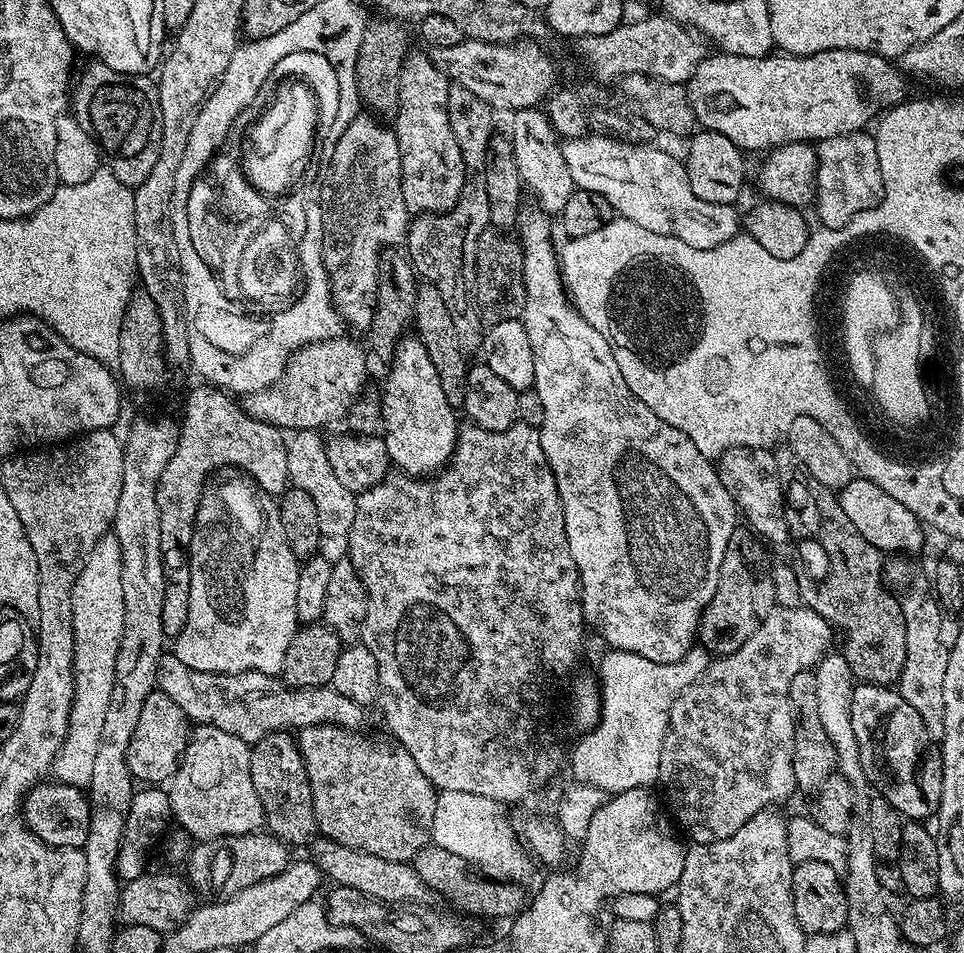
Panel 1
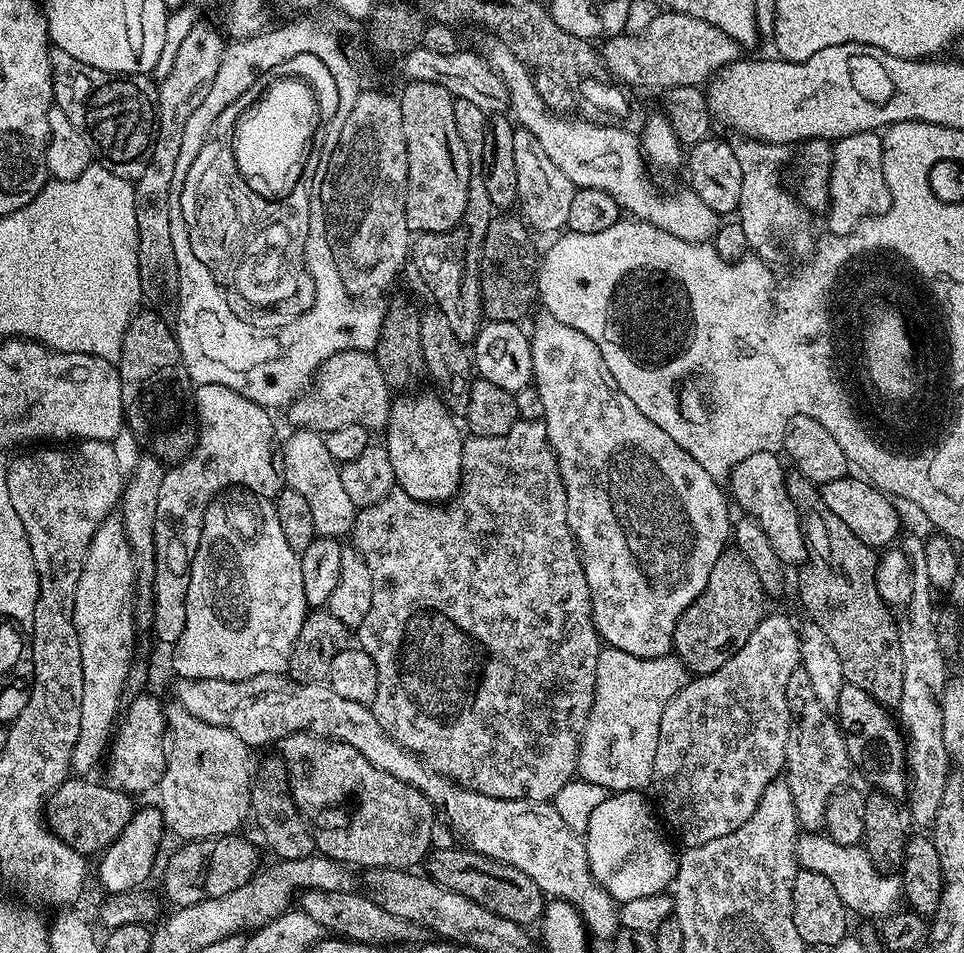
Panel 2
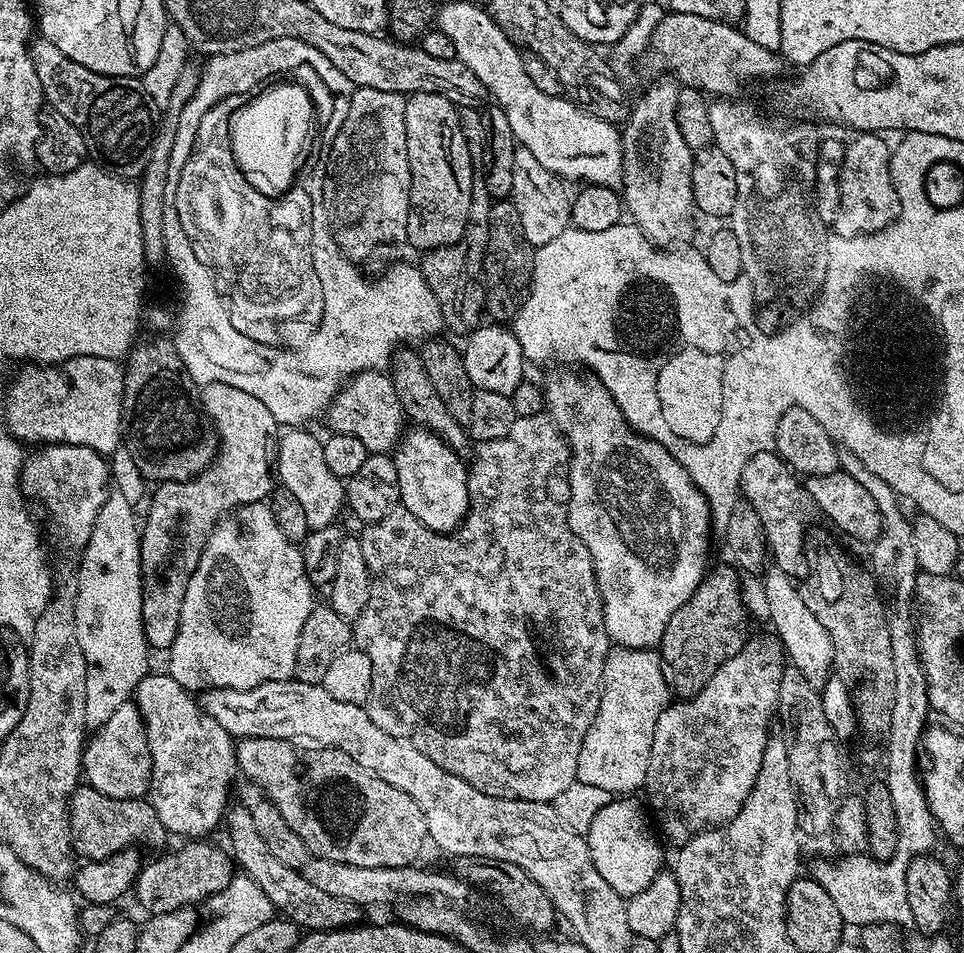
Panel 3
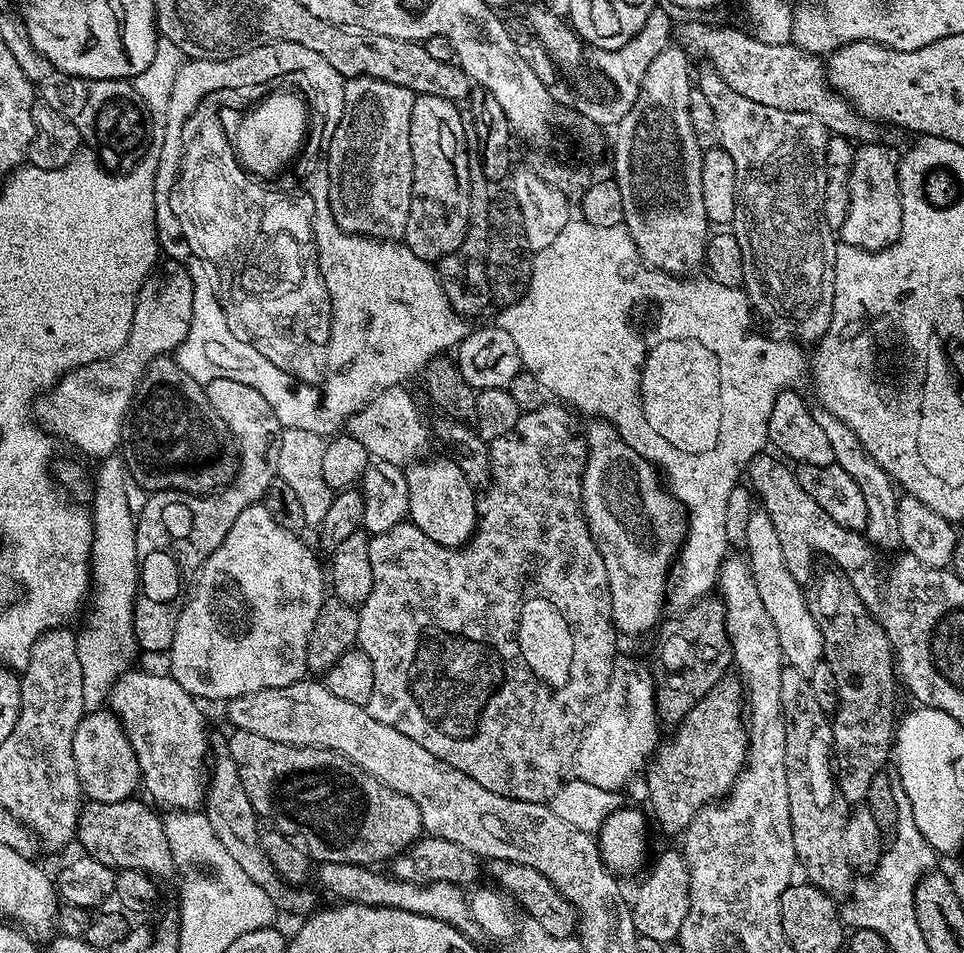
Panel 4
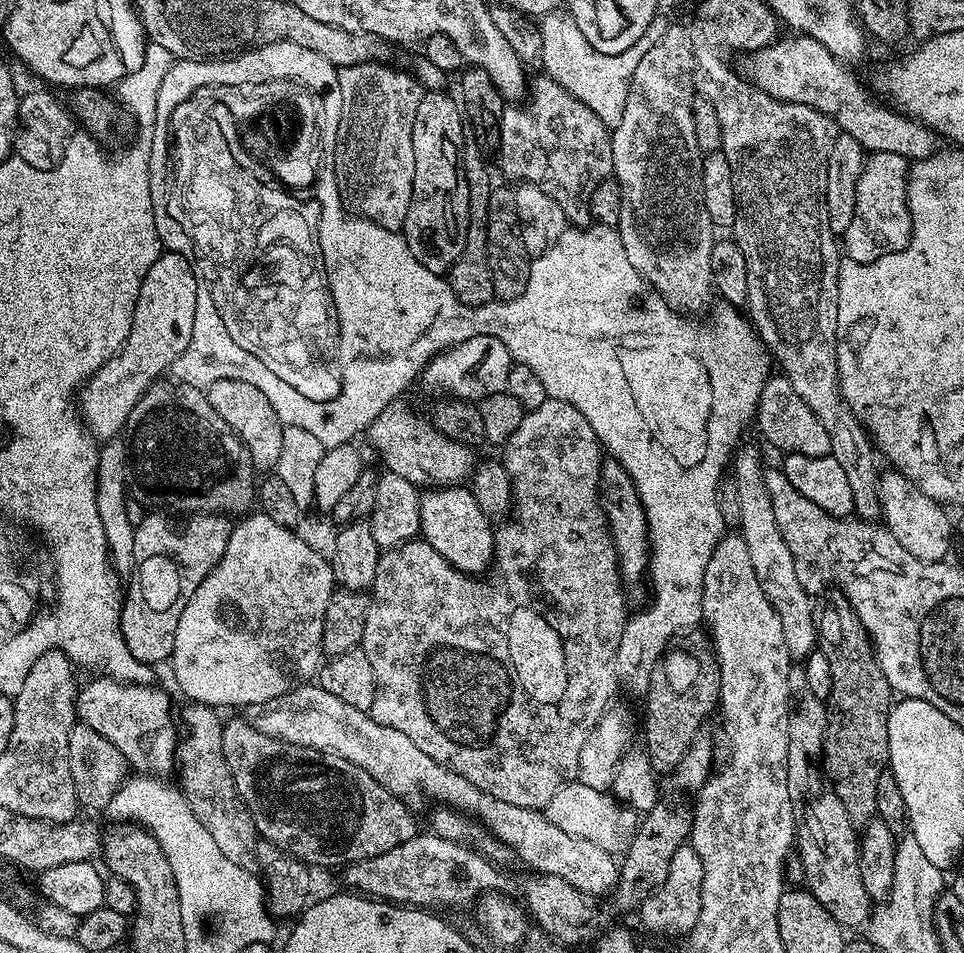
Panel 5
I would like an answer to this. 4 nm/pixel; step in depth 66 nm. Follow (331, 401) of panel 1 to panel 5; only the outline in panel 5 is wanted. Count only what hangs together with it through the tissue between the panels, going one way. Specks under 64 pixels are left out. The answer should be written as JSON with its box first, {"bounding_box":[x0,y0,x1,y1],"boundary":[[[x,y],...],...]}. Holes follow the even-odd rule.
{"bounding_box":[366,402,477,490],"boundary":[[[404,402],[392,404],[368,427],[366,439],[380,455],[387,471],[406,478],[406,482],[420,490],[460,486],[471,477],[477,463],[473,449],[466,444],[455,444],[432,424],[431,419],[415,416]]]}

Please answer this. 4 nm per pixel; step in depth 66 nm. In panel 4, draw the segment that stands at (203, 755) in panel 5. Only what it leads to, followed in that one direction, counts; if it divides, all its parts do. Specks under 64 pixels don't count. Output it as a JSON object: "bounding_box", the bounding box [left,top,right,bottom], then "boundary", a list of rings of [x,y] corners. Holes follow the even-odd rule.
{"bounding_box":[202,742,318,918],"boundary":[[[220,742],[220,745],[217,746],[215,745],[214,748],[215,756],[216,756],[216,761],[215,756],[214,759],[211,761],[210,764],[210,775],[207,777],[206,780],[206,791],[204,794],[204,803],[202,805],[202,811],[205,816],[207,816],[208,821],[210,822],[210,826],[214,826],[214,834],[218,834],[218,838],[220,841],[222,841],[222,846],[226,846],[226,854],[230,854],[230,858],[234,858],[234,862],[238,862],[238,866],[242,866],[242,871],[247,874],[248,877],[250,877],[251,880],[256,883],[258,886],[262,886],[262,890],[266,890],[266,894],[270,894],[270,898],[274,902],[274,906],[279,910],[281,913],[284,912],[289,912],[290,915],[292,916],[300,916],[299,918],[307,918],[312,915],[313,912],[317,911],[318,908],[318,903],[316,904],[316,896],[314,893],[311,892],[310,889],[308,889],[308,886],[293,886],[290,884],[287,884],[283,878],[278,874],[278,870],[274,870],[274,862],[270,862],[270,858],[266,854],[266,850],[262,847],[260,844],[260,841],[258,839],[262,828],[261,825],[256,825],[258,823],[258,817],[256,814],[256,811],[254,810],[254,806],[250,806],[250,798],[246,798],[246,790],[242,790],[242,778],[238,778],[238,766],[234,766],[234,758],[230,753],[228,752],[228,745],[227,743]]]}

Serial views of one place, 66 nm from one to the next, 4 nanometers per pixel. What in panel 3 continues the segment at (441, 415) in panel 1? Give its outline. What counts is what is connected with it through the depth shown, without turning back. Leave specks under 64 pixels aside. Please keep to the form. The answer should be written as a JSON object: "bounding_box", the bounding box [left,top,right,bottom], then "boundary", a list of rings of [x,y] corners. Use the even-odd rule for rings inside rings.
{"bounding_box":[394,426,468,532],"boundary":[[[416,426],[405,431],[394,449],[398,470],[398,490],[403,511],[414,514],[418,522],[435,532],[456,531],[468,512],[468,468],[461,453],[427,428]]]}

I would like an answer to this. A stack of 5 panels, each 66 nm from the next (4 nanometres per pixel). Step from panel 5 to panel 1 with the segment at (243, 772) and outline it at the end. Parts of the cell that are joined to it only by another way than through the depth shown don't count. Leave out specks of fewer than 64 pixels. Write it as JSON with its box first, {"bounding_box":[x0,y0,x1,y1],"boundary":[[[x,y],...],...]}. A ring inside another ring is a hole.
{"bounding_box":[299,724,437,862],"boundary":[[[336,724],[299,729],[317,829],[327,839],[366,854],[410,862],[432,839],[437,789],[406,749],[392,742],[379,744],[362,733]]]}

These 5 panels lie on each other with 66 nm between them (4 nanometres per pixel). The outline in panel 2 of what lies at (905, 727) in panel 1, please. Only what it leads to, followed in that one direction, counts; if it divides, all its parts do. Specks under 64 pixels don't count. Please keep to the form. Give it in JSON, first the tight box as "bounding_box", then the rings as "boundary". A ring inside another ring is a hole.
{"bounding_box":[835,683,910,800],"boundary":[[[845,683],[842,692],[839,695],[839,702],[835,707],[836,720],[840,726],[841,732],[844,734],[844,741],[847,744],[847,750],[850,754],[864,751],[862,756],[862,768],[867,778],[873,783],[872,786],[879,792],[886,793],[887,796],[892,796],[897,800],[903,799],[907,795],[910,788],[910,774],[907,770],[907,745],[906,740],[898,725],[897,719],[892,717],[888,712],[887,707],[877,702],[872,696],[866,694],[864,690],[854,686],[853,684]]]}

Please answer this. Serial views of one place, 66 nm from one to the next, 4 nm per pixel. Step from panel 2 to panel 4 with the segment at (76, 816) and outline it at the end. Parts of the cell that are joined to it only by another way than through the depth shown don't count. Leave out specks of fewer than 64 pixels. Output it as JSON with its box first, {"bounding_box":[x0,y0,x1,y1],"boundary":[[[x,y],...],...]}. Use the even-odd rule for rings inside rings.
{"bounding_box":[75,798,177,878],"boundary":[[[129,798],[122,802],[105,804],[89,803],[81,811],[80,821],[76,823],[75,839],[78,844],[80,840],[87,855],[96,859],[98,863],[104,863],[110,869],[129,868],[145,872],[147,876],[153,878],[168,876],[172,868],[177,867],[177,863],[172,857],[161,813],[151,803],[143,804],[136,799]]]}

